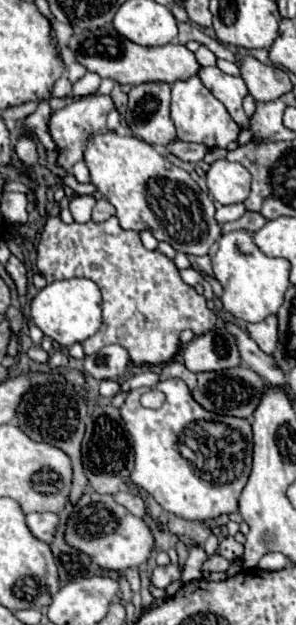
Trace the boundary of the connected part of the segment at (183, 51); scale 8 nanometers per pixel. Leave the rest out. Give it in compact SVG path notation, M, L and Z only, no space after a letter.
M112 25L102 27L100 31L82 31L74 33L68 49L74 53L76 61L82 63L88 71L98 73L100 77L108 77L116 83L130 83L130 85L140 85L140 83L176 83L176 81L186 81L192 75L198 75L200 65L190 49L180 43L166 43L160 47L142 47L126 37L118 35Z

